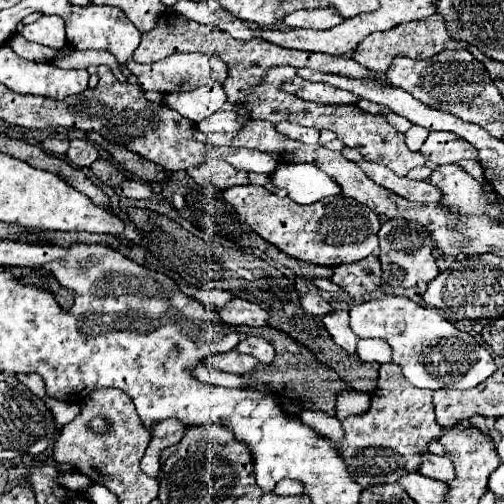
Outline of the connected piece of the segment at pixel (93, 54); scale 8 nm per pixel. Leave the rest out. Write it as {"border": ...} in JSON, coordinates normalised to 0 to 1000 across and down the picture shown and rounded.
{"border":[[[147,99],[143,107],[127,111],[127,115],[111,115],[103,119],[103,131],[111,135],[127,135],[127,139],[151,139],[151,135],[175,135],[175,131],[198,131],[210,127],[226,151],[234,159],[254,159],[238,135],[238,127],[230,123],[230,115],[218,103],[202,103],[202,99]]]}

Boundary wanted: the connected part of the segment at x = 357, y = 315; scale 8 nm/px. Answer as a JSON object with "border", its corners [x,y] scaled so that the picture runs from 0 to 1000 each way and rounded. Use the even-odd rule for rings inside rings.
{"border":[[[762,587],[694,611],[694,651],[710,671],[754,671],[778,690],[778,714],[825,770],[940,770],[984,738],[976,702],[933,663],[806,587]]]}

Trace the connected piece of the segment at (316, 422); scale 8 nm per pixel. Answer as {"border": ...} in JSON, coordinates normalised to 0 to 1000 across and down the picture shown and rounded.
{"border":[[[599,813],[599,817],[595,817],[595,833],[599,833],[607,845],[623,845],[623,853],[627,853],[631,861],[655,865],[659,873],[679,873],[679,869],[683,869],[675,833],[663,829],[663,825],[651,825],[651,821],[643,821],[643,817],[623,817],[623,813]]]}

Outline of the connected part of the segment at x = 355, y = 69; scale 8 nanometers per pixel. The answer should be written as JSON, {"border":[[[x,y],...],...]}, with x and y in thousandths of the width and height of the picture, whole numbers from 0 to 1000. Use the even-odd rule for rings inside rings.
{"border":[[[321,28],[310,44],[310,52],[298,63],[282,67],[282,83],[270,95],[262,119],[278,123],[278,127],[302,127],[313,119],[325,119],[349,103],[405,103],[405,107],[429,107],[437,111],[452,135],[456,135],[456,151],[444,163],[444,179],[452,190],[452,206],[464,210],[464,202],[484,194],[484,183],[496,179],[496,171],[504,171],[504,163],[512,163],[512,155],[520,155],[520,147],[528,147],[528,139],[536,131],[552,131],[552,127],[571,127],[583,135],[619,135],[631,143],[651,143],[651,147],[687,147],[694,155],[750,155],[750,159],[766,159],[758,147],[734,147],[734,139],[718,139],[718,131],[710,131],[706,119],[698,119],[694,111],[651,111],[651,107],[615,107],[615,103],[595,103],[595,99],[571,99],[571,95],[556,95],[544,91],[512,71],[504,71],[500,79],[484,83],[484,79],[468,79],[456,75],[452,67],[440,67],[425,56],[401,52],[393,44],[377,44],[369,36],[361,36],[357,28]]]}

